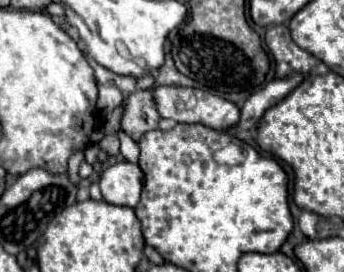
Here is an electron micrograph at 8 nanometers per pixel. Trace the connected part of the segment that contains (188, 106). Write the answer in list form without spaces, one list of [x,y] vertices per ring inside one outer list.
[[[156,87],[158,113],[178,123],[202,123],[210,129],[230,129],[240,119],[240,109],[222,97],[190,87]]]

